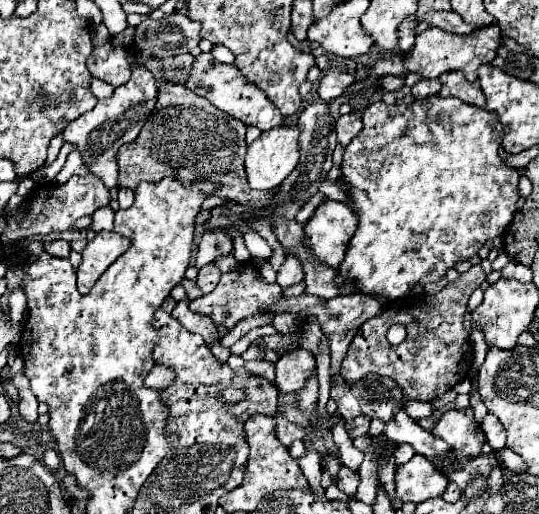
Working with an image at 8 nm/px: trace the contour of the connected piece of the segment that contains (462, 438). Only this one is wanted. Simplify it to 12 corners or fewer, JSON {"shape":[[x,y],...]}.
{"shape":[[448,409],[432,433],[458,459],[476,457],[484,433],[474,411]]}

